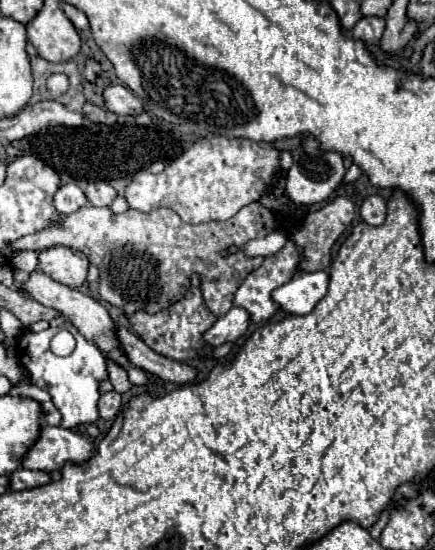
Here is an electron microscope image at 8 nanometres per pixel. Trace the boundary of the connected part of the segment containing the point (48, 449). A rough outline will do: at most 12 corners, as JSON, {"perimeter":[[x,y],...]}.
{"perimeter":[[44,426],[22,466],[54,472],[94,456],[88,436]]}

